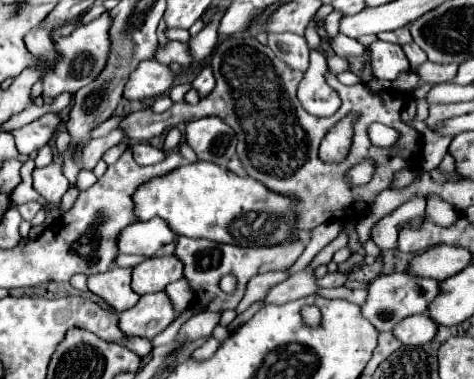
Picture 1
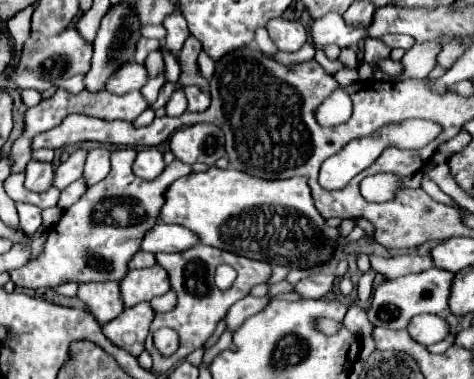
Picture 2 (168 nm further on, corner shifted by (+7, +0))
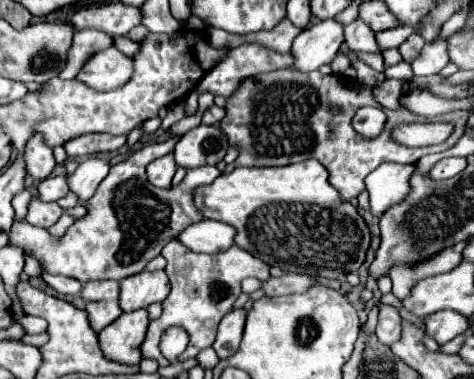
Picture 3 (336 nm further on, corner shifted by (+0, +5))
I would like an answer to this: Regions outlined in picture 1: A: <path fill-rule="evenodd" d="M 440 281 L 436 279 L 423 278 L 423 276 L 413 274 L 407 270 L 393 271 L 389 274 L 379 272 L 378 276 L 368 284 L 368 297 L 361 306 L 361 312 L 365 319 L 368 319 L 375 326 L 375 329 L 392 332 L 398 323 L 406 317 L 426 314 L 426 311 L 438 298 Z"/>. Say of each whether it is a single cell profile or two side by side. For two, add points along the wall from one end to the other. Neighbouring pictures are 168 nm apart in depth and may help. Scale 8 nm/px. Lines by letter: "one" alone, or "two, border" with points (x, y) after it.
A: one

